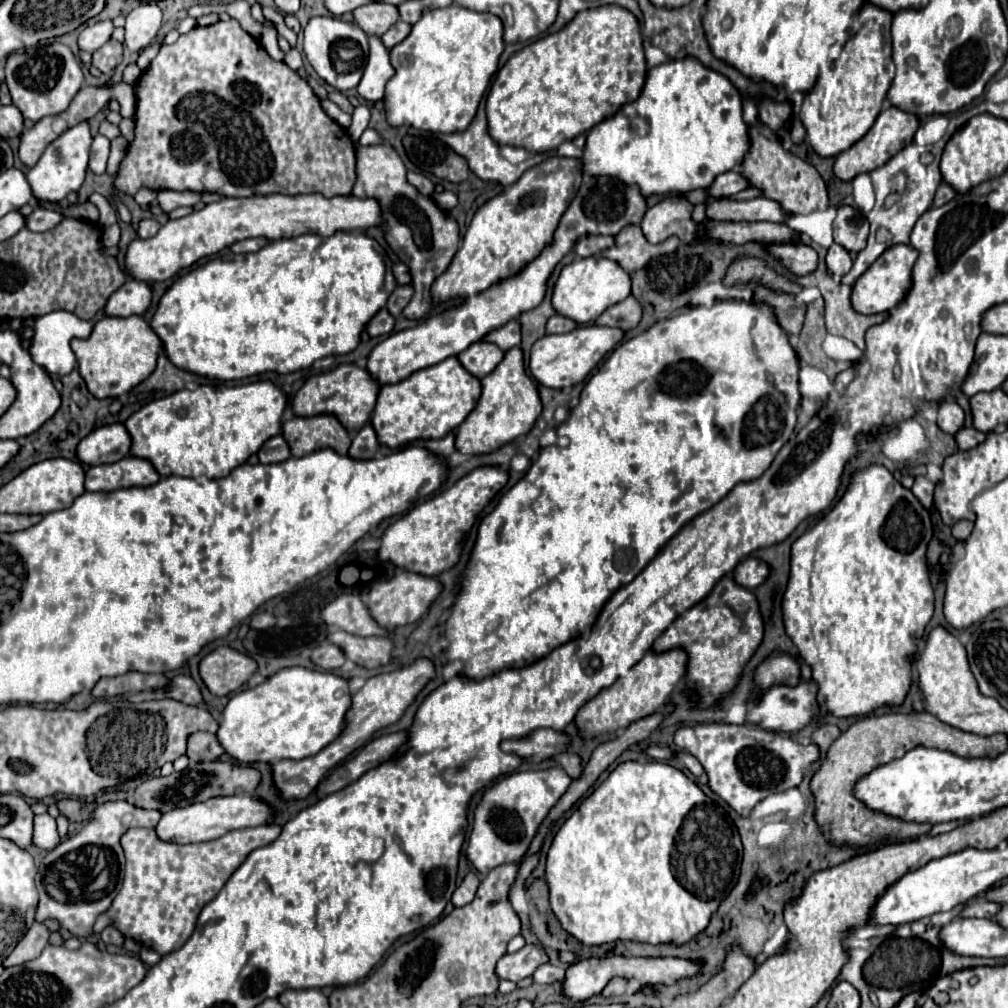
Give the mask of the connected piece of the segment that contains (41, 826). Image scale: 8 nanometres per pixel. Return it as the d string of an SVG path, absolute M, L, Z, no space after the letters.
M40 814L34 816L34 834L32 834L32 844L44 850L52 850L56 848L60 842L58 830L56 830L56 822L50 814Z

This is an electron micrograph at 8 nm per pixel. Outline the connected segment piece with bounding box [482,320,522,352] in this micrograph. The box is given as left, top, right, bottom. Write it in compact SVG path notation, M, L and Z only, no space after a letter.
M518 320L506 322L504 326L488 332L482 340L500 346L500 350L506 352L506 350L510 350L510 348L514 348L514 346L520 344L520 340L522 340L522 336L520 336L520 324L518 324Z

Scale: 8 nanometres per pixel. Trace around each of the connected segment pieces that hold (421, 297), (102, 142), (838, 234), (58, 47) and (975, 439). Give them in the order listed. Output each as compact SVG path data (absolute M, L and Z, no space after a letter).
M356 144L358 160L358 180L352 188L356 198L374 198L382 212L382 230L390 250L408 266L412 274L414 296L404 308L404 316L410 320L422 318L430 306L430 286L432 282L450 266L460 240L460 230L452 214L440 208L432 198L420 194L416 186L406 180L406 166L390 144L360 146Z
M98 134L92 142L92 150L90 150L90 170L96 174L106 172L106 160L108 160L108 152L110 152L110 140L102 134Z
M840 206L834 220L834 242L856 254L866 246L868 220L852 206Z
M52 42L36 50L22 50L10 54L6 64L6 84L10 88L12 104L22 112L22 116L38 122L44 116L64 112L76 92L82 88L84 76L72 50L62 42Z
M960 428L956 434L954 434L954 438L956 438L956 444L958 444L958 450L970 450L970 448L974 448L974 446L978 446L984 438L986 438L986 434L984 432L978 432L978 430L974 430L974 428Z

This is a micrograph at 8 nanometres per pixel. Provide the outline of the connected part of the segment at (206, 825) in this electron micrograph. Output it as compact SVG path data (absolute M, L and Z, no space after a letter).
M220 796L220 798L210 798L200 804L192 804L186 808L176 808L160 818L156 824L156 834L164 842L176 842L176 844L194 844L194 842L208 842L224 836L230 830L238 828L250 828L250 826L260 826L272 820L272 810L258 798L254 796Z

